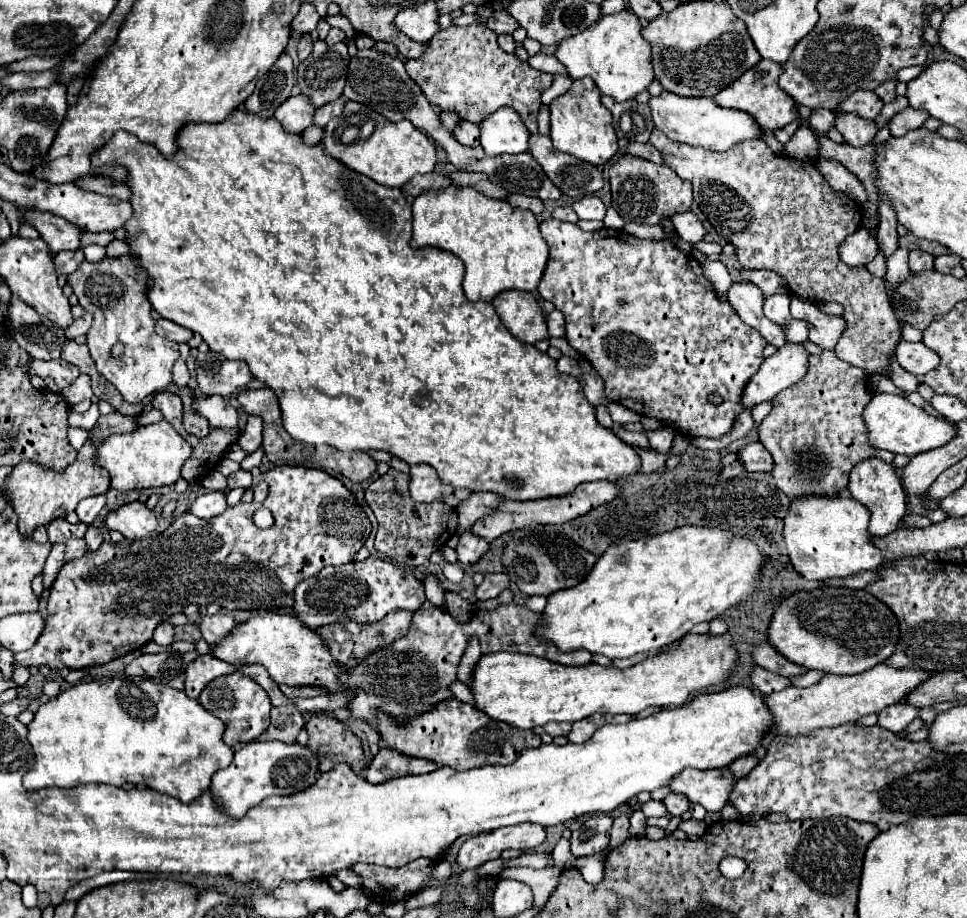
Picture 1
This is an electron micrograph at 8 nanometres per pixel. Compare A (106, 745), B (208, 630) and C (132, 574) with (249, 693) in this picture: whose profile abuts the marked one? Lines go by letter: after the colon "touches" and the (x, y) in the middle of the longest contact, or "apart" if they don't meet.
A: touches (217, 718)
B: apart
C: apart

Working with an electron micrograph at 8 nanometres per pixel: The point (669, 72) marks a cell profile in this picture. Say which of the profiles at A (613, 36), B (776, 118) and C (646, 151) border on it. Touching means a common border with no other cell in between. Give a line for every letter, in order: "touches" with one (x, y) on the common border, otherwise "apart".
A: touches (650, 51)
B: touches (738, 78)
C: apart

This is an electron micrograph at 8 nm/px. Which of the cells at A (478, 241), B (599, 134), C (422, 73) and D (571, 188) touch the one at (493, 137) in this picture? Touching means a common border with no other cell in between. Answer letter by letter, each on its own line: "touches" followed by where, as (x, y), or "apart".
A: apart
B: apart
C: touches (513, 110)
D: touches (527, 142)

